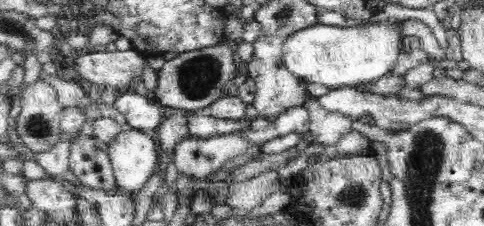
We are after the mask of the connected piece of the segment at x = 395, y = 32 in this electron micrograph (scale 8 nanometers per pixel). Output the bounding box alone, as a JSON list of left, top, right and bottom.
[282,17,419,89]

